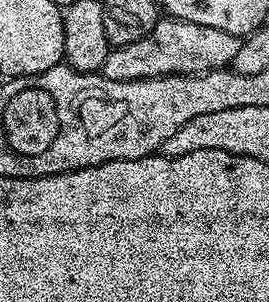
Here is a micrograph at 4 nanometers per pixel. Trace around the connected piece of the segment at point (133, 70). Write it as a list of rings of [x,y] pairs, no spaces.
[[[162,17],[148,37],[140,37],[140,41],[132,41],[132,45],[110,50],[100,74],[108,81],[136,81],[165,75],[196,75],[203,71],[216,71],[233,64],[236,49],[240,49],[241,44],[239,36],[224,29]]]

